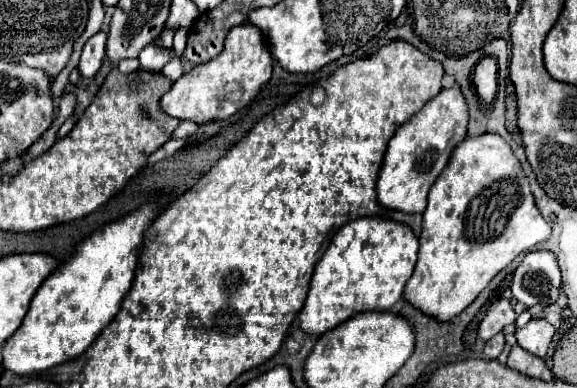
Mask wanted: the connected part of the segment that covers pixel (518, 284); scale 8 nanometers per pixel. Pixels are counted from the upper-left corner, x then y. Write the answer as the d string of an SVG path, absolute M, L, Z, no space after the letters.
M548 250L526 254L514 270L512 294L526 306L534 306L538 302L546 306L552 304L560 294L560 270L554 254Z

